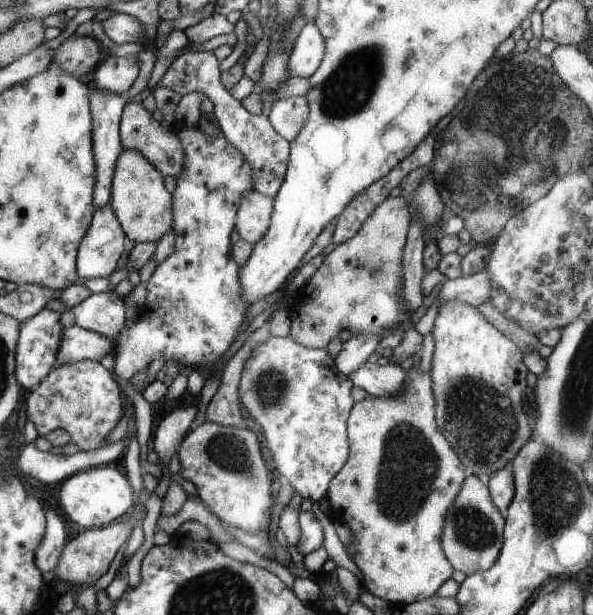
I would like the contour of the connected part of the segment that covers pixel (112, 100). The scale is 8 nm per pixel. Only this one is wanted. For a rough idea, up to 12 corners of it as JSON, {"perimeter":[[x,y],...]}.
{"perimeter":[[89,96],[95,210],[109,204],[126,98]]}

